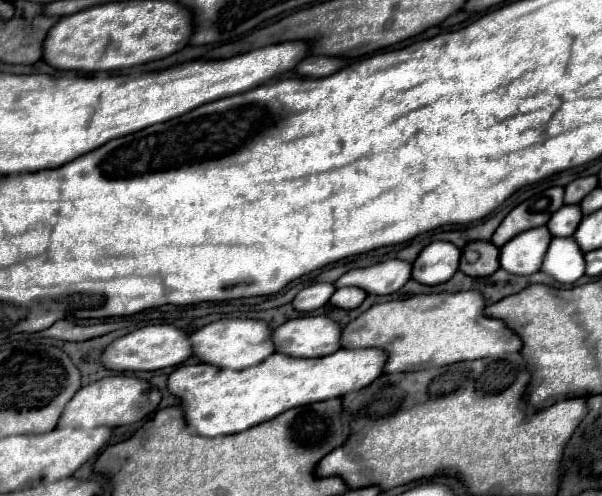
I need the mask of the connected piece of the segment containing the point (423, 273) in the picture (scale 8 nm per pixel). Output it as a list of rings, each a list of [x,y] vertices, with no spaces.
[[[449,241],[429,243],[413,261],[411,279],[423,285],[439,285],[449,281],[459,269],[461,251]]]

